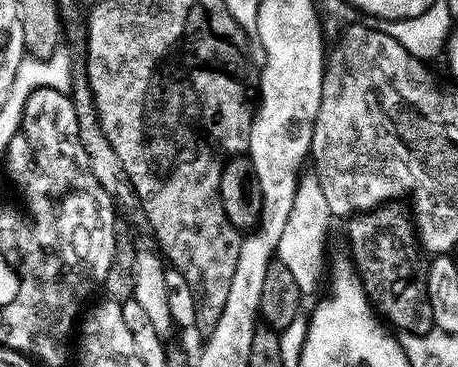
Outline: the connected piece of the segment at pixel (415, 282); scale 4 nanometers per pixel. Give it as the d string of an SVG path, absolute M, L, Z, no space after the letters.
M397 202L383 203L380 207L374 207L371 211L359 211L357 215L349 216L350 223L350 252L349 258L354 264L354 270L358 272L364 293L370 298L374 310L391 328L399 327L399 332L407 335L426 335L435 330L432 309L426 292L427 260L424 251L415 234L415 226L412 224L412 215L409 210L398 207Z

